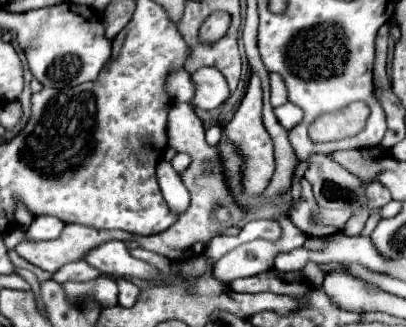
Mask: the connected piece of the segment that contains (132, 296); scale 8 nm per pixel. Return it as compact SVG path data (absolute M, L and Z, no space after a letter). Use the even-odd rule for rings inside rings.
M114 280L118 284L118 304L120 306L134 306L134 302L138 300L138 286L134 286L128 280Z

